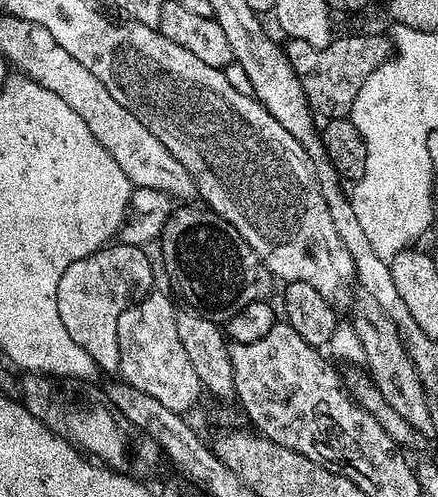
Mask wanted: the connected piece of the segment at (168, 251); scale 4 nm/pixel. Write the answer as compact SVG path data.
M178 205L171 210L160 240L162 263L179 293L190 302L187 304L215 321L225 321L248 305L269 300L276 283L252 245L215 211L190 206L194 205Z

